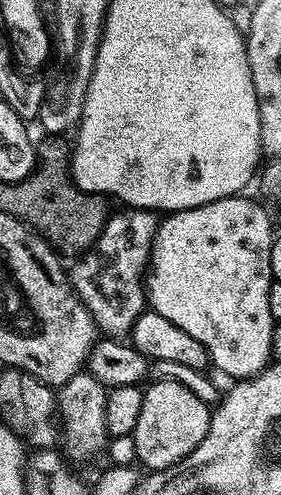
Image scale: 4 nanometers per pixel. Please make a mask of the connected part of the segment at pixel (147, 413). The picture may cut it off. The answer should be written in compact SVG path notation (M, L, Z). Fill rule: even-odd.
M156 381L147 384L144 389L144 407L140 410L140 419L132 434L134 441L134 453L138 456L139 466L147 465L147 470L167 469L180 464L195 447L204 439L204 435L210 430L211 406L206 405L188 387L184 387L175 381Z

